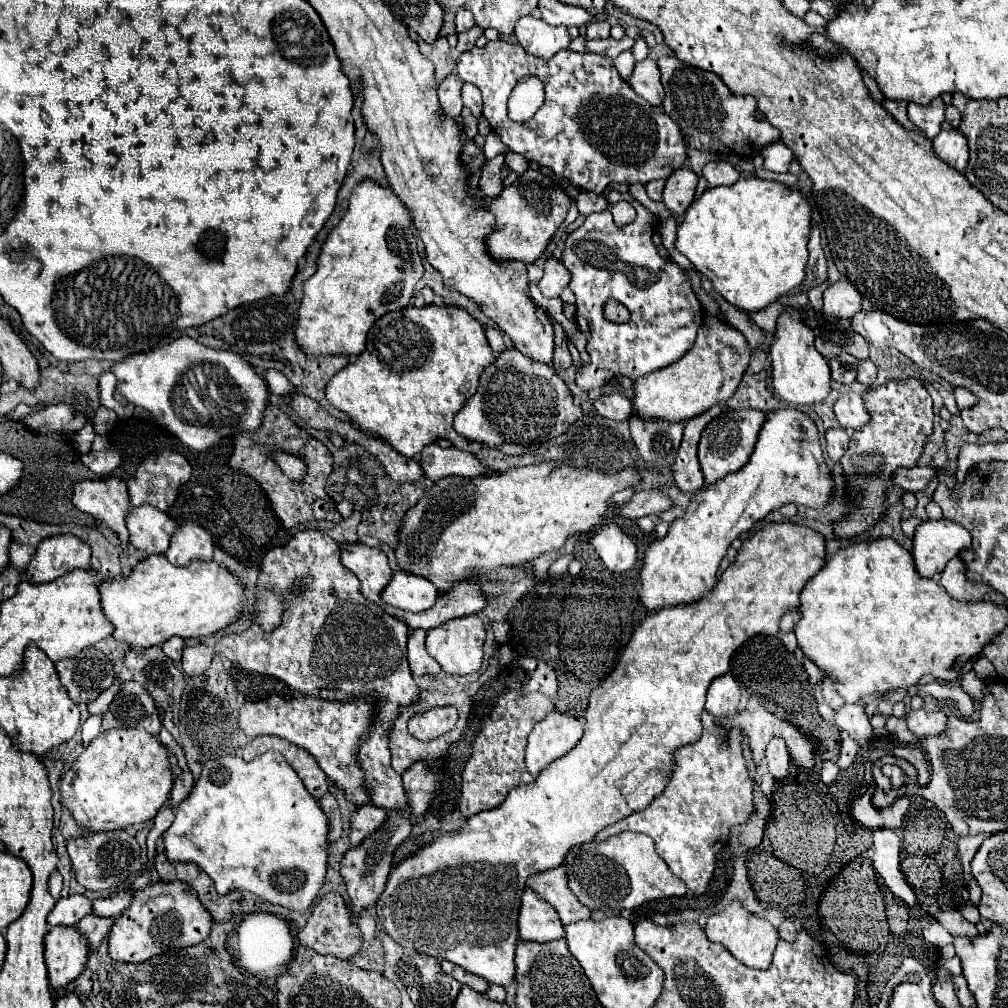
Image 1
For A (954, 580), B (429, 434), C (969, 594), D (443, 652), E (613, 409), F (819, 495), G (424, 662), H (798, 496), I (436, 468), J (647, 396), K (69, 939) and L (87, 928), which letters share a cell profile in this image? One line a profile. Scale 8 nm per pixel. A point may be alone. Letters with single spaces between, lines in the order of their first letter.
A C
B
D
E
F H
G
I
J
K
L

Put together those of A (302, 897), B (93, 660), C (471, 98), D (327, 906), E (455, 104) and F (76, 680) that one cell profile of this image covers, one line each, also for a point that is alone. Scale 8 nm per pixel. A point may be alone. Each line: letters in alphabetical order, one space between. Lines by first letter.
A
B F
C
D
E

